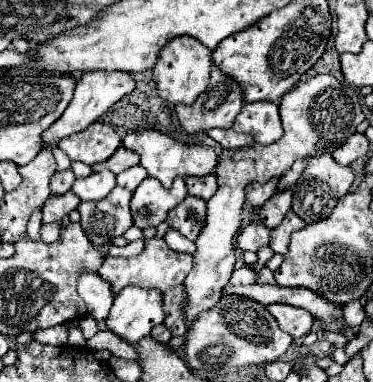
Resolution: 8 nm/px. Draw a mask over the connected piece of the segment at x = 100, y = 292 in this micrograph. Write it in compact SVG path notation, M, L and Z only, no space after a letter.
M82 270L78 276L78 294L86 302L90 316L96 320L104 320L112 306L112 286L98 272Z

